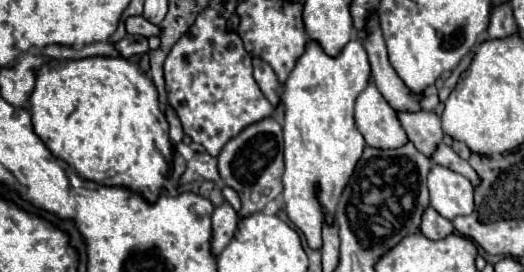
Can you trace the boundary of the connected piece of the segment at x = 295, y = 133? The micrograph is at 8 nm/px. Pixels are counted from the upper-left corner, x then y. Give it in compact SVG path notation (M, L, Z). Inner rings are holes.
M353 39L347 43L347 47L337 55L329 57L323 53L323 49L309 41L305 53L299 57L295 69L291 71L285 91L283 91L283 103L285 103L285 121L283 121L283 133L285 133L285 173L283 173L283 201L287 217L295 228L307 239L307 245L311 249L321 249L321 229L325 225L333 225L335 221L335 209L339 203L339 197L363 153L365 139L355 127L353 119L353 105L357 95L367 87L369 83L369 61L367 53L361 45L361 41Z

